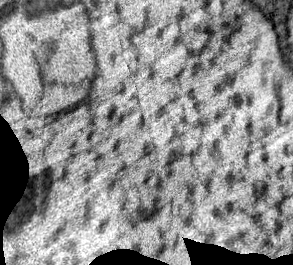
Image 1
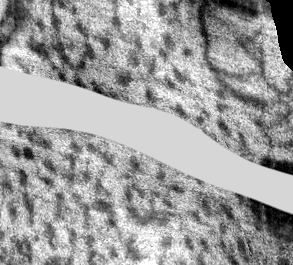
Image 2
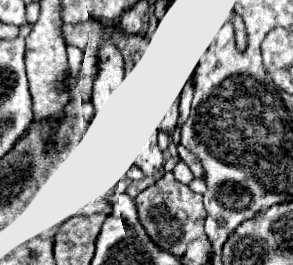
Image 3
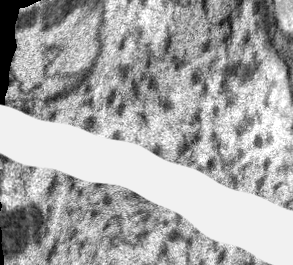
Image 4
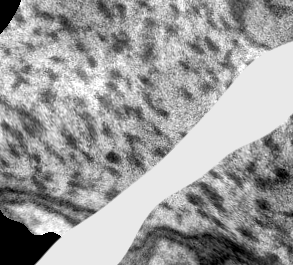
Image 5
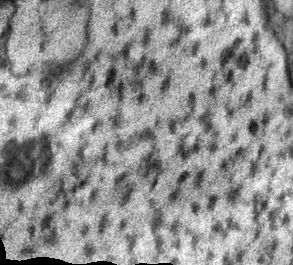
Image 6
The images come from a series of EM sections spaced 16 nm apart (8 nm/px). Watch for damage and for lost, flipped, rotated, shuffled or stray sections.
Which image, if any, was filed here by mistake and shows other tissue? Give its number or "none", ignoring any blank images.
3

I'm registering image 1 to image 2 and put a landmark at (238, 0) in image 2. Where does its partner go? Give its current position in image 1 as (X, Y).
(42, 3)

